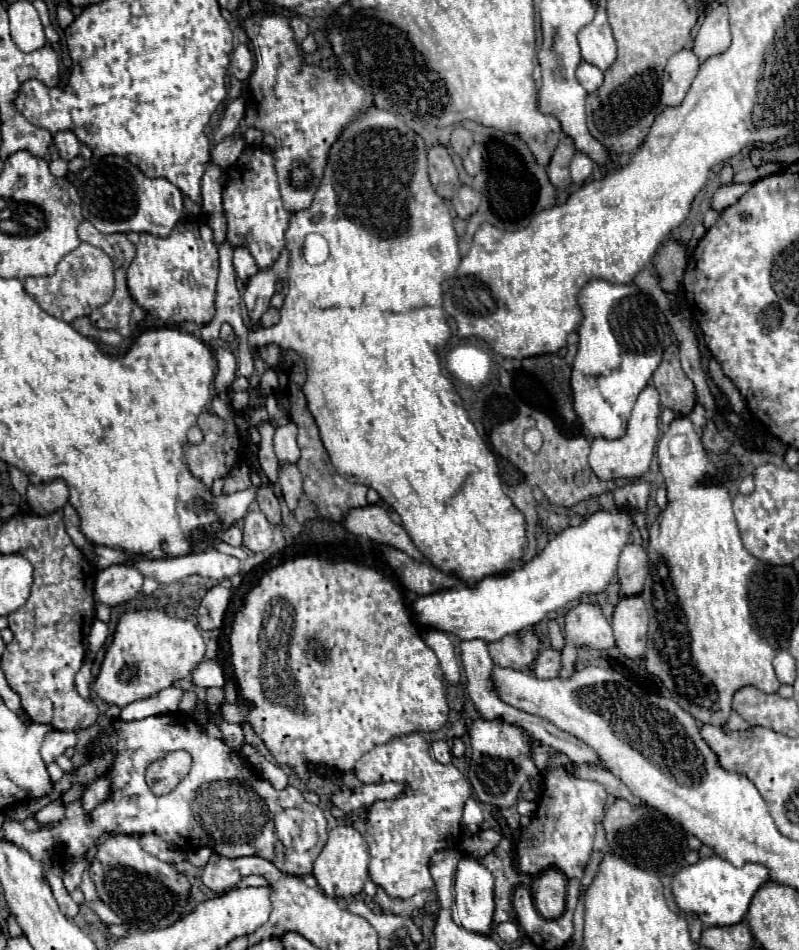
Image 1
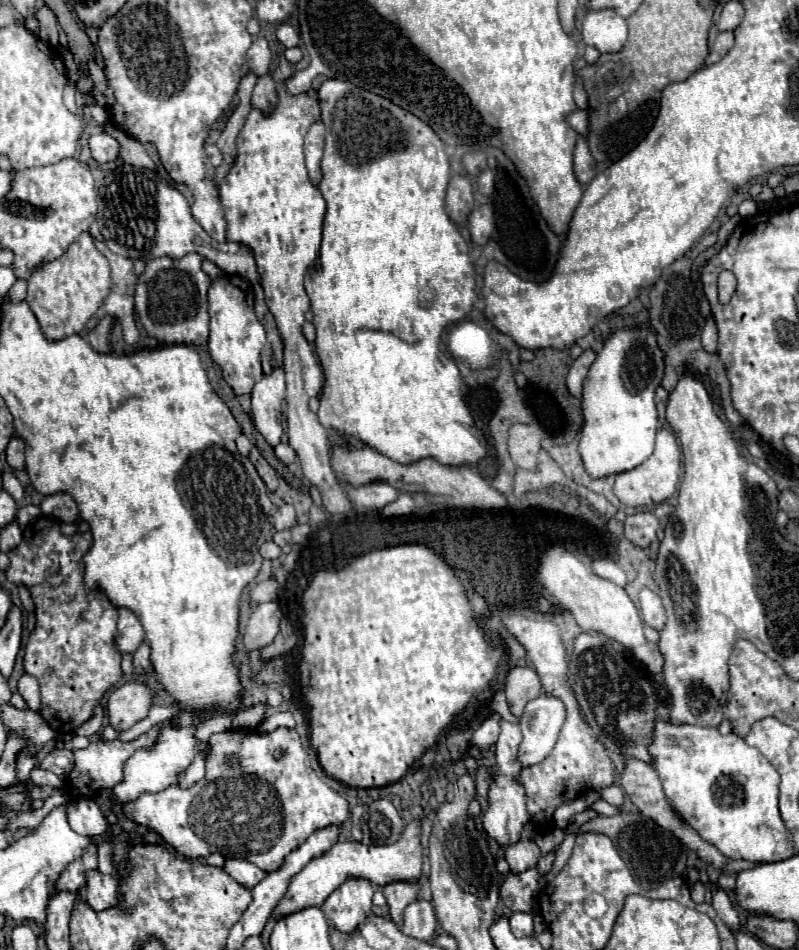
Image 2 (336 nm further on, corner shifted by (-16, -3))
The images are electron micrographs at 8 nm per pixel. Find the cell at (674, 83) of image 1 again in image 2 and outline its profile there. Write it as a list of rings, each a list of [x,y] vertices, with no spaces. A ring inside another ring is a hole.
[[[720,32],[714,46],[710,48],[710,54],[708,58],[704,60],[704,64],[712,64],[712,62],[718,62],[730,48],[734,46],[734,34],[732,32]]]

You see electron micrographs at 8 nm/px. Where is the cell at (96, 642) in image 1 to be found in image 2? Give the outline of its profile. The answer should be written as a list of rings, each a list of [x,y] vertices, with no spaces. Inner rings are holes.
[[[98,702],[98,704],[94,706],[92,718],[86,720],[86,722],[76,730],[76,734],[78,734],[78,736],[94,738],[94,734],[98,734],[98,732],[102,730],[102,720],[104,720],[104,706],[102,706],[102,702]]]

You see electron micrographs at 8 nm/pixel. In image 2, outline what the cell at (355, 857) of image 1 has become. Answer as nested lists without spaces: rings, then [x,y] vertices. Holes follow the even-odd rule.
[[[348,878],[340,884],[322,904],[322,910],[330,924],[340,932],[352,932],[366,920],[372,910],[374,884],[364,878]]]

